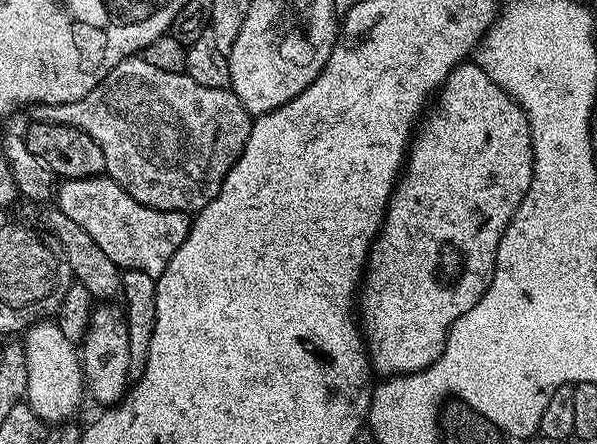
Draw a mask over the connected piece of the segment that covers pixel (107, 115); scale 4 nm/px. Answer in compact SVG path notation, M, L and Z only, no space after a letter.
M142 56L126 57L89 95L73 103L36 105L30 110L32 122L45 121L54 125L77 127L101 147L105 155L105 173L133 195L137 203L161 211L181 211L194 215L204 209L221 191L225 175L237 163L251 134L252 114L230 88L201 87L186 72L161 71L143 60Z

